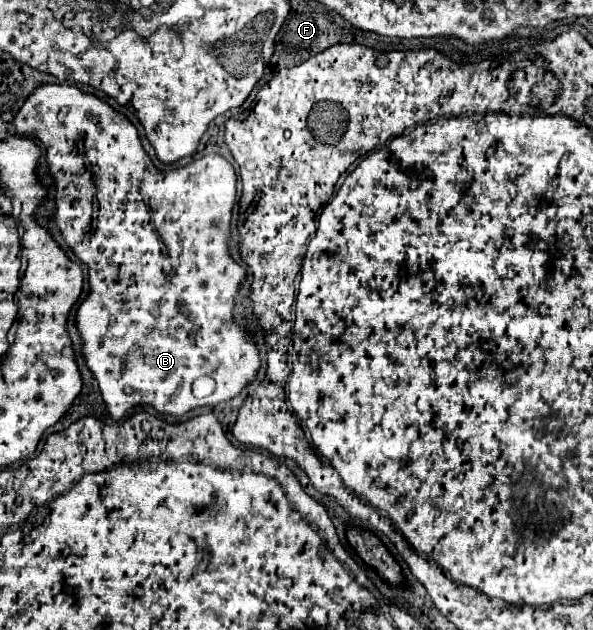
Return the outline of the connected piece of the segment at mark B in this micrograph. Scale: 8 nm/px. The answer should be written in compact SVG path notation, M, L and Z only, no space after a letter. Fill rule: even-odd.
M42 85L36 89L26 103L22 105L20 113L16 115L16 131L22 135L34 135L38 137L44 147L48 149L48 167L54 175L58 187L56 187L56 225L60 227L66 243L72 247L74 253L78 253L80 261L88 265L90 269L90 295L84 299L80 309L76 313L76 325L84 339L84 357L94 373L102 397L106 401L106 407L114 421L122 421L124 415L130 411L130 407L142 405L158 409L158 413L182 417L188 411L204 405L216 405L222 401L228 401L256 377L260 369L260 357L254 339L250 339L250 333L234 323L232 319L232 307L234 307L234 295L238 293L238 285L244 279L244 267L240 267L228 253L228 233L230 233L230 217L232 207L236 201L236 173L234 167L222 157L222 155L206 155L202 159L192 161L186 167L172 169L172 171L160 171L152 165L150 157L146 155L136 127L120 113L116 113L106 101L98 99L96 95L82 93L76 87L68 85Z

